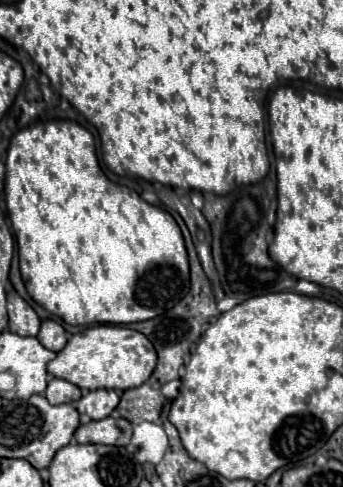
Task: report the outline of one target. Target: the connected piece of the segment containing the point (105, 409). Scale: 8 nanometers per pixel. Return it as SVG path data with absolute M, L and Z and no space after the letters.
M96 389L86 391L82 399L78 401L78 411L86 413L90 419L104 419L108 417L120 403L120 397L116 391L110 389Z

